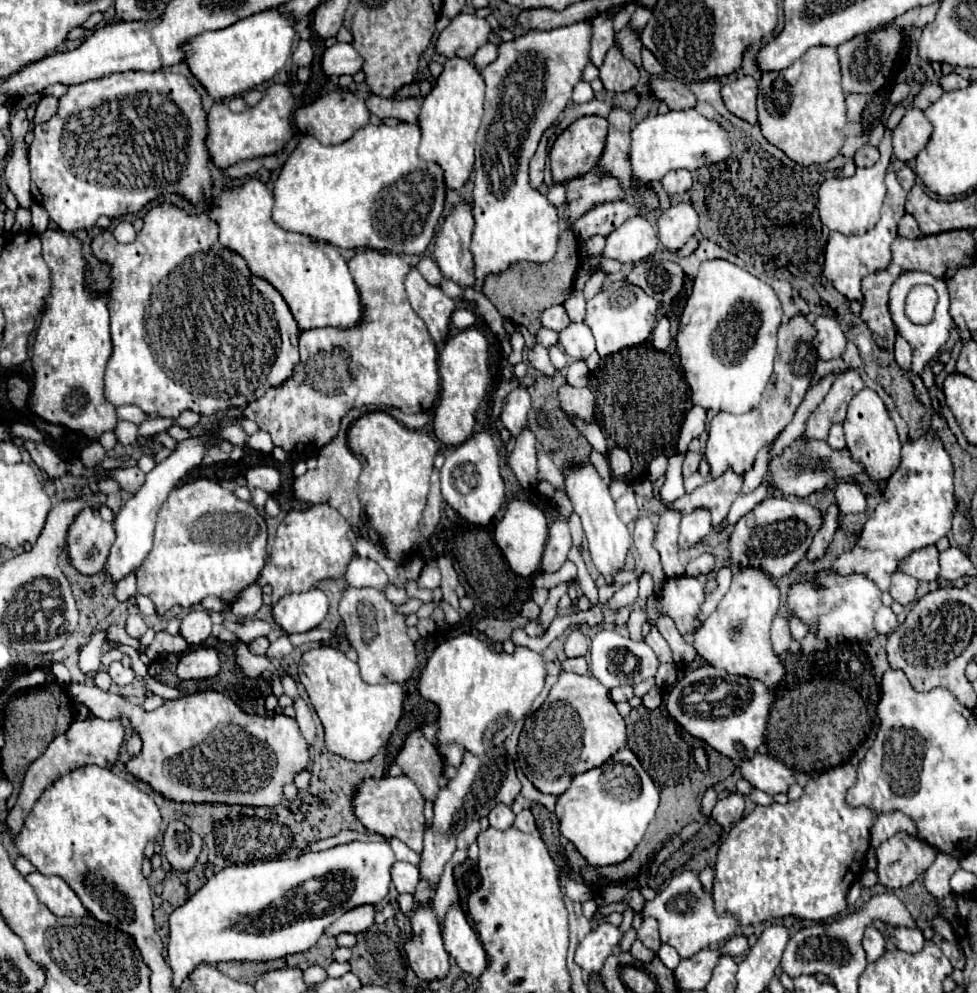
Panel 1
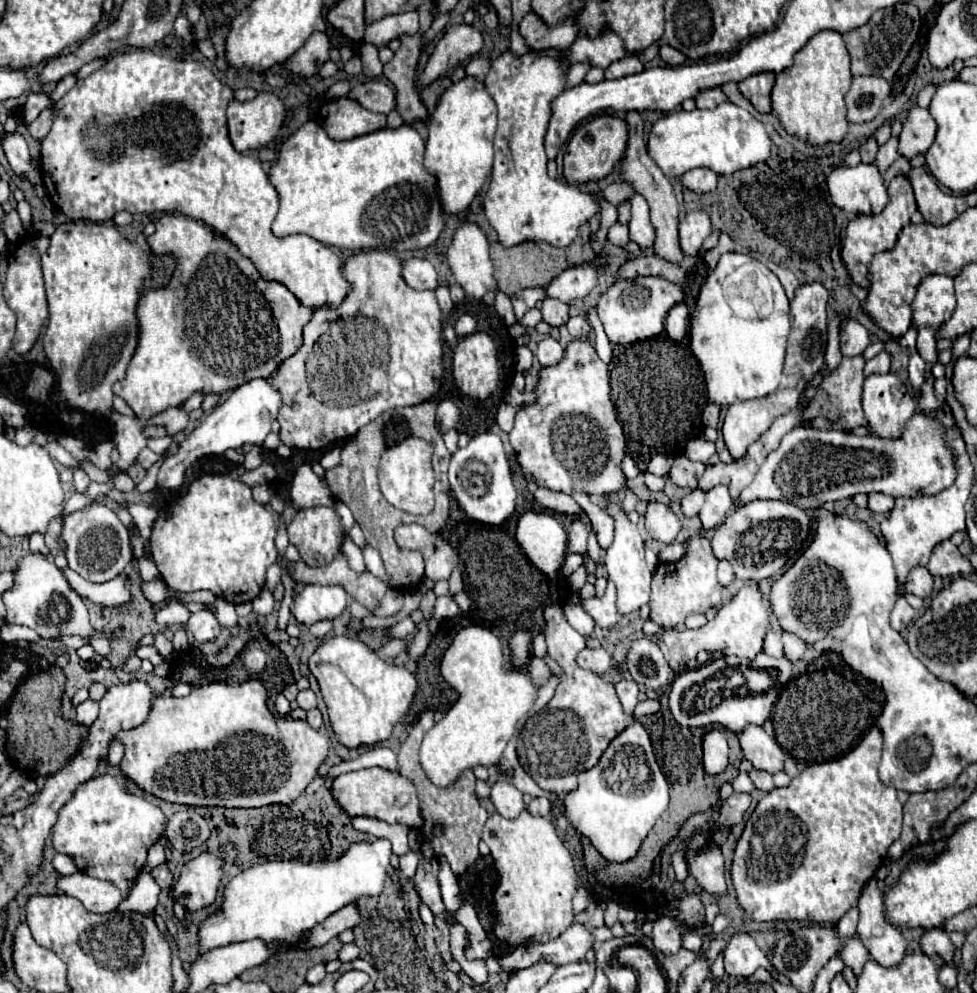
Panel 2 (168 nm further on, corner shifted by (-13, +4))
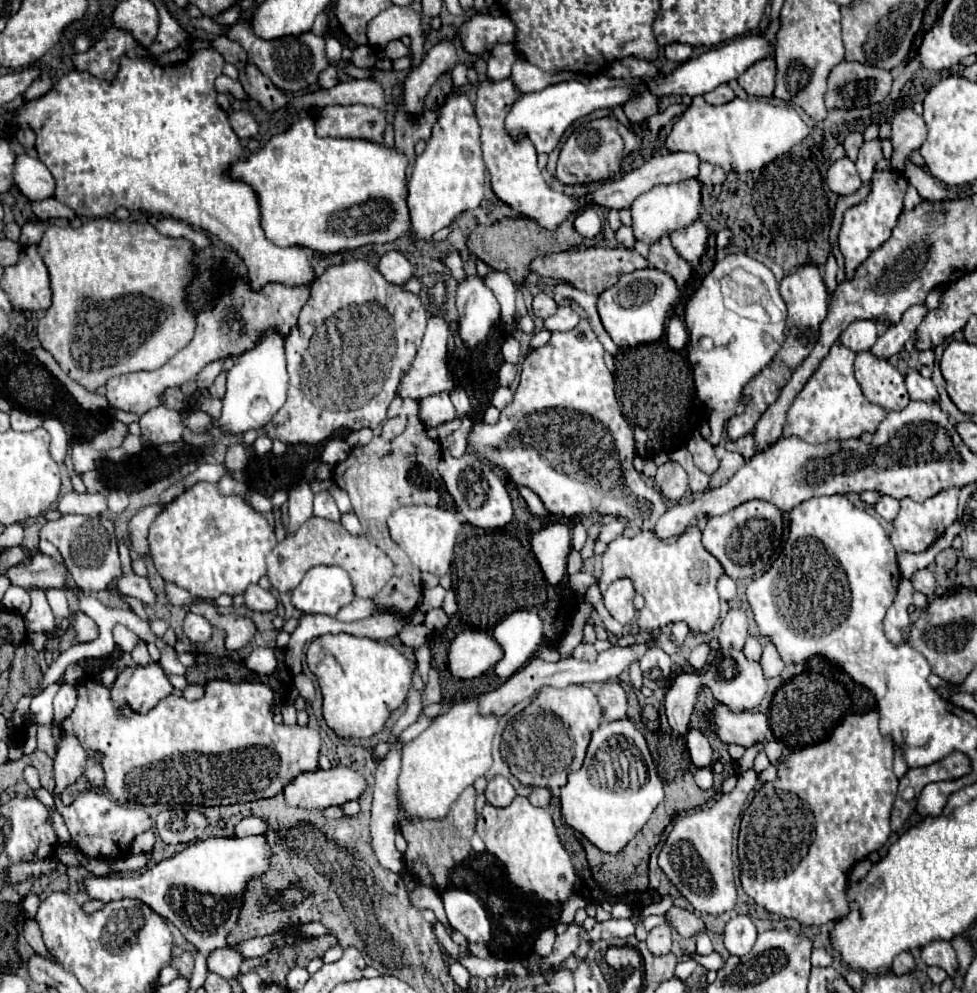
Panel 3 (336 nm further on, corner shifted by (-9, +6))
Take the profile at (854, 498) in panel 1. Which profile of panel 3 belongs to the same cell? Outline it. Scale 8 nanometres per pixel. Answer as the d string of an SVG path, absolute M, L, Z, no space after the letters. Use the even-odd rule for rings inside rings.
M881 495L881 499L875 503L875 511L885 519L885 521L893 521L897 511L899 511L899 501L887 495Z

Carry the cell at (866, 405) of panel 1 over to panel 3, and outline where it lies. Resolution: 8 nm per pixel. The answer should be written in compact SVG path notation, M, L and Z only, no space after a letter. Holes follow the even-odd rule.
M861 351L855 357L855 377L873 405L881 405L887 411L901 411L911 401L903 375L885 359Z

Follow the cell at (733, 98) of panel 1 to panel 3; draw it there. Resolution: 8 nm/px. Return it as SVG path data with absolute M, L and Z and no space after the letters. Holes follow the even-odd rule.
M763 59L751 65L741 77L739 85L753 97L771 97L775 89L775 59Z

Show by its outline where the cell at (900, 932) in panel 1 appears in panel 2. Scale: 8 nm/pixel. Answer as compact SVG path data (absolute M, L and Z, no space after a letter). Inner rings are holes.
M933 929L925 931L921 937L921 949L923 953L937 963L937 967L943 965L953 965L953 953L955 947L949 939L949 935L943 929Z

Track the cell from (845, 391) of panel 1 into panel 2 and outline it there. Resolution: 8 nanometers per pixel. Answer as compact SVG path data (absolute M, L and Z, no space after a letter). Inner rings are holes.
M881 351L879 355L875 355L873 359L869 359L865 363L865 375L871 375L871 373L887 373L889 371L889 365L891 365L891 355L887 351Z

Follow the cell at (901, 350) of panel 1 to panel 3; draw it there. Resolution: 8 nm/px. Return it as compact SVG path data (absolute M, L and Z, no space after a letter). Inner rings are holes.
M911 369L907 373L905 381L907 381L907 389L909 389L911 399L917 399L917 401L933 401L933 399L937 399L937 389L935 389L933 381L923 377L917 369Z

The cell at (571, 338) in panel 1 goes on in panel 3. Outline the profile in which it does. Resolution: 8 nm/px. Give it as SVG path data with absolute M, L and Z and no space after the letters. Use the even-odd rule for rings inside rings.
M559 307L555 315L545 319L545 329L549 331L569 331L579 323L579 315L571 307Z

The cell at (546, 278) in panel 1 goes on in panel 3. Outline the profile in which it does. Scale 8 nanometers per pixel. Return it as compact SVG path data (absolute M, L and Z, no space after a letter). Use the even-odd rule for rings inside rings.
M525 217L503 219L503 221L497 221L495 225L489 225L489 227L479 225L469 235L469 241L467 241L467 247L475 257L485 261L493 271L505 271L517 287L523 285L525 277L529 275L529 271L531 271L529 265L533 259L545 257L551 253L561 253L561 251L567 251L571 247L581 247L581 245L589 245L589 241L575 231L571 219L565 221L561 225L561 229L547 231L547 229L539 227L537 223L533 223L531 219L525 219Z

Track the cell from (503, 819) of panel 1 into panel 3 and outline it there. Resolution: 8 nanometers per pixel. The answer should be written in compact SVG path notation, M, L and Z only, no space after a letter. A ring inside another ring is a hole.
M493 777L493 779L489 779L487 789L485 789L487 803L491 803L493 807L511 805L511 801L513 801L515 795L517 795L517 793L515 793L513 785L511 785L509 779L505 779L505 777Z

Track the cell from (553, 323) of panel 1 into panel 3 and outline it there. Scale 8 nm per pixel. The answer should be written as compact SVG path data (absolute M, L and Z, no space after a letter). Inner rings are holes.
M539 293L539 295L535 295L533 297L533 313L537 315L537 317L551 317L553 313L557 311L557 303L553 301L553 297L551 295L547 295L547 293Z

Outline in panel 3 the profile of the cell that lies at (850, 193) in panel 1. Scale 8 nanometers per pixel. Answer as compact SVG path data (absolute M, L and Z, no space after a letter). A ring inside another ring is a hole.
M847 157L835 161L827 171L827 185L837 195L853 195L861 189L863 181L859 179L859 173L855 169L855 163Z

